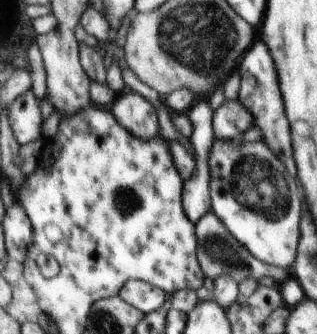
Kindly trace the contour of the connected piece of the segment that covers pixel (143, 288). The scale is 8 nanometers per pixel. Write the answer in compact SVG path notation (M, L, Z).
M128 280L123 285L119 296L136 309L140 309L144 314L155 312L160 309L164 301L168 299L166 293L159 286L154 286L151 282L142 280Z

